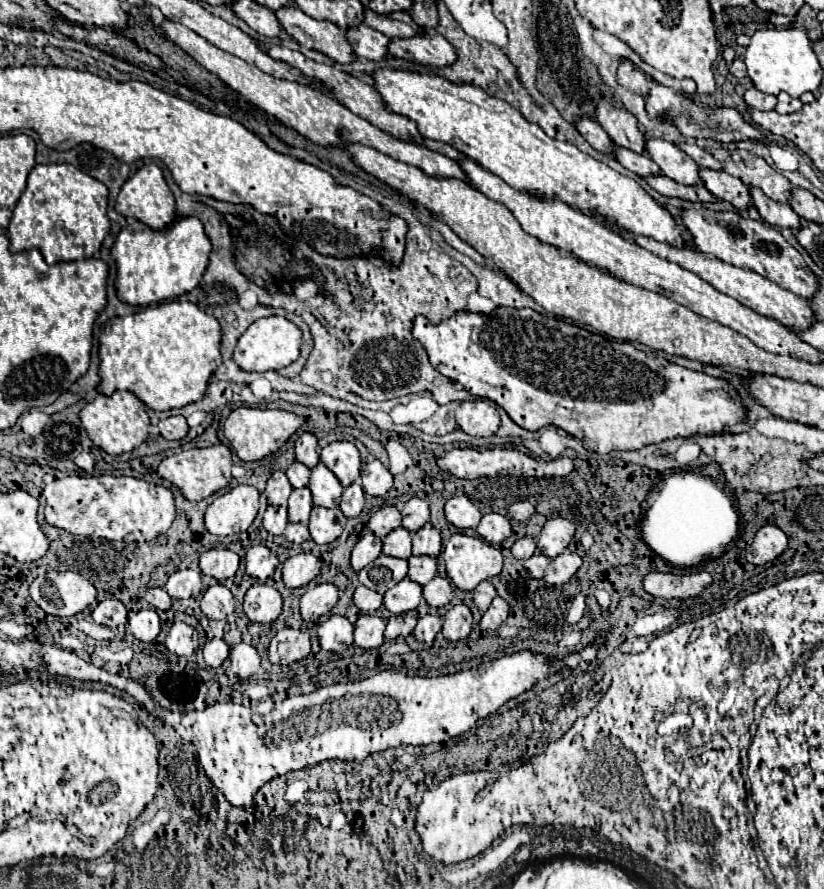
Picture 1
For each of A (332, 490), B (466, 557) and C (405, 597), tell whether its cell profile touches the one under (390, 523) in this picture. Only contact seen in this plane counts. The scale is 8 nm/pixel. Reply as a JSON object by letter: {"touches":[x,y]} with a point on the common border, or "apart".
{"A":"apart","B":"apart","C":"apart"}

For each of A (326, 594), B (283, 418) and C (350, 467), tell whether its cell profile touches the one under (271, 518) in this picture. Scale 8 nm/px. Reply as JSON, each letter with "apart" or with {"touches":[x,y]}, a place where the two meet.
{"A":"apart","B":"apart","C":"apart"}

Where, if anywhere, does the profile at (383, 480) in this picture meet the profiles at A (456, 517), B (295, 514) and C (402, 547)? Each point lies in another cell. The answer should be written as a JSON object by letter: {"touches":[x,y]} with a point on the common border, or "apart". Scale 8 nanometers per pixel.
{"A":"apart","B":"apart","C":"apart"}

